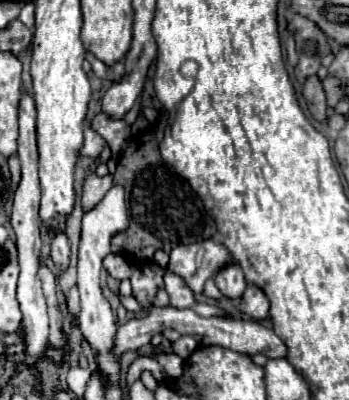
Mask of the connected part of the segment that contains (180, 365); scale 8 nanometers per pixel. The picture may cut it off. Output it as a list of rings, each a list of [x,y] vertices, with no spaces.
[[[162,353],[162,355],[154,355],[154,359],[166,369],[166,373],[168,373],[170,379],[182,377],[182,373],[184,373],[184,359],[182,359],[182,357]]]

